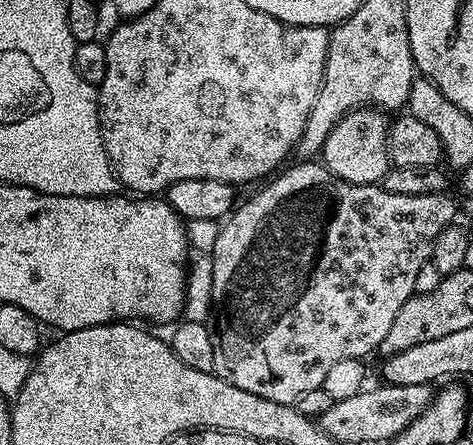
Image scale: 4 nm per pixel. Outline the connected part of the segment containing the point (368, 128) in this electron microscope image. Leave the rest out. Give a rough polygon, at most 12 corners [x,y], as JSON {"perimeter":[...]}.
{"perimeter":[[359,107],[325,137],[338,179],[378,184],[389,166],[388,116]]}

